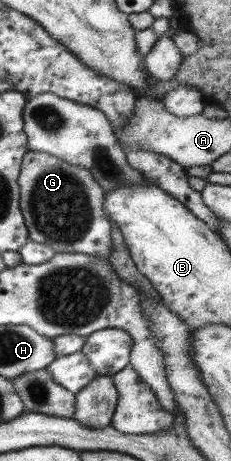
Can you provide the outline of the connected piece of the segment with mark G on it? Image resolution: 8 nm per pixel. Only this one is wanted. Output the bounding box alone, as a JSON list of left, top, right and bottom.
[17,151,110,260]

